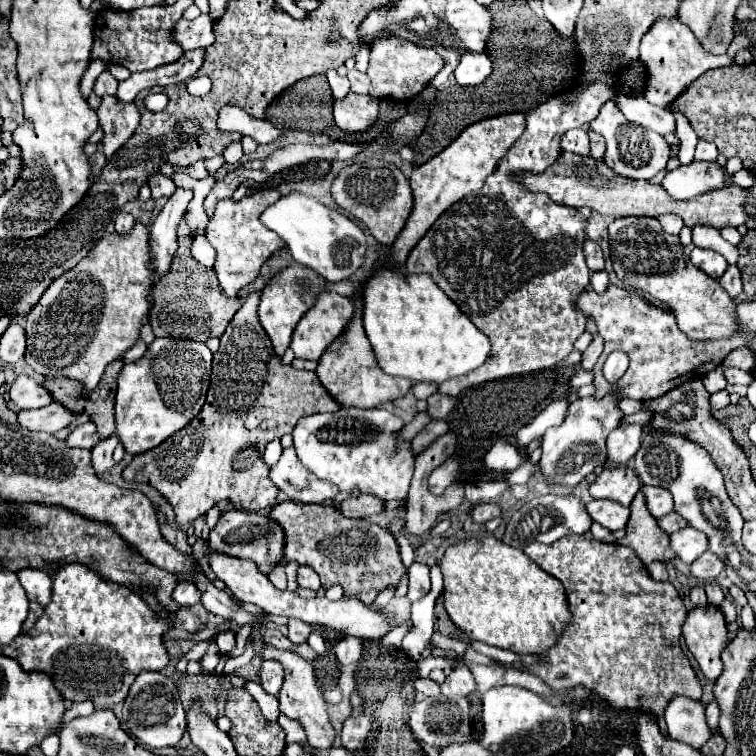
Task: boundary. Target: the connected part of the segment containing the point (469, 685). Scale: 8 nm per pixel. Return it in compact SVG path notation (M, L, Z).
M466 665L454 667L452 673L446 677L446 681L442 683L442 693L446 697L468 697L474 689L476 689L476 681L470 667Z

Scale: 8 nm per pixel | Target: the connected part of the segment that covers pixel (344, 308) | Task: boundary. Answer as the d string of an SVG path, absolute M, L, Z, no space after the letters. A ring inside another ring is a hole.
M324 291L316 305L300 319L300 323L296 325L294 329L294 335L292 335L292 349L296 353L296 357L302 357L302 359L312 359L312 361L318 361L322 357L322 351L326 347L330 347L336 337L340 337L344 333L344 329L348 327L350 319L354 317L356 313L356 305L350 297L344 297L344 295L338 295L338 293L330 293L330 291Z

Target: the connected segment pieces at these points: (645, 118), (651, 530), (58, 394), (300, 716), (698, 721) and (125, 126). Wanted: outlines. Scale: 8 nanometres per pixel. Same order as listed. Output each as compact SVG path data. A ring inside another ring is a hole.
M620 95L616 99L616 105L626 115L626 119L632 121L632 123L638 123L646 129L652 129L652 131L660 133L660 135L668 135L668 133L676 131L674 115L666 109L660 109L660 107L648 103L644 97Z
M642 491L636 493L630 509L632 515L626 525L626 535L618 539L618 543L632 547L644 565L650 565L652 561L674 559L674 551L670 549L670 535L658 527L658 521L646 509Z
M112 361L100 383L92 391L84 391L74 379L44 379L44 387L52 397L68 407L74 413L88 413L98 427L100 437L110 437L114 433L114 395L116 395L116 377L124 361Z
M262 643L260 647L260 655L262 659L276 659L282 667L284 667L284 685L278 693L278 701L280 701L280 713L286 715L288 719L294 719L302 725L302 729L306 731L306 739L314 749L330 749L336 737L336 731L330 723L328 711L326 711L326 701L322 697L320 687L316 685L316 677L314 677L314 669L312 663L308 663L306 659L302 659L298 653L294 651L284 651L284 649L276 649L270 643Z
M676 695L666 709L668 735L674 741L686 743L694 749L700 749L714 733L706 723L704 705L700 701Z
M104 95L96 113L100 117L100 125L104 127L104 155L112 157L112 153L134 135L140 123L140 111L134 103L124 105L114 95Z

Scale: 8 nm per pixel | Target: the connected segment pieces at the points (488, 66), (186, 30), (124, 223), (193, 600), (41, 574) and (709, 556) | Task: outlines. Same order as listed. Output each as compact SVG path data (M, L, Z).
M464 53L454 75L458 85L480 85L492 73L492 59L486 53Z
M200 15L194 21L188 19L180 19L180 23L176 23L172 37L176 39L176 43L184 49L198 49L198 47L208 47L214 43L214 31L212 31L212 19L208 15Z
M118 213L116 217L116 231L118 233L128 233L134 227L134 217L130 213Z
M180 581L172 593L172 599L180 605L180 607L194 607L196 603L200 603L200 591L196 589L194 583L186 583Z
M32 567L18 571L16 573L28 599L36 601L40 605L48 605L50 603L50 595L52 595L52 579L46 571L32 571Z
M706 551L704 555L700 555L692 565L690 565L690 571L692 571L692 577L700 579L700 581L714 581L720 571L724 569L724 563L718 559L718 555L714 555L712 551Z

